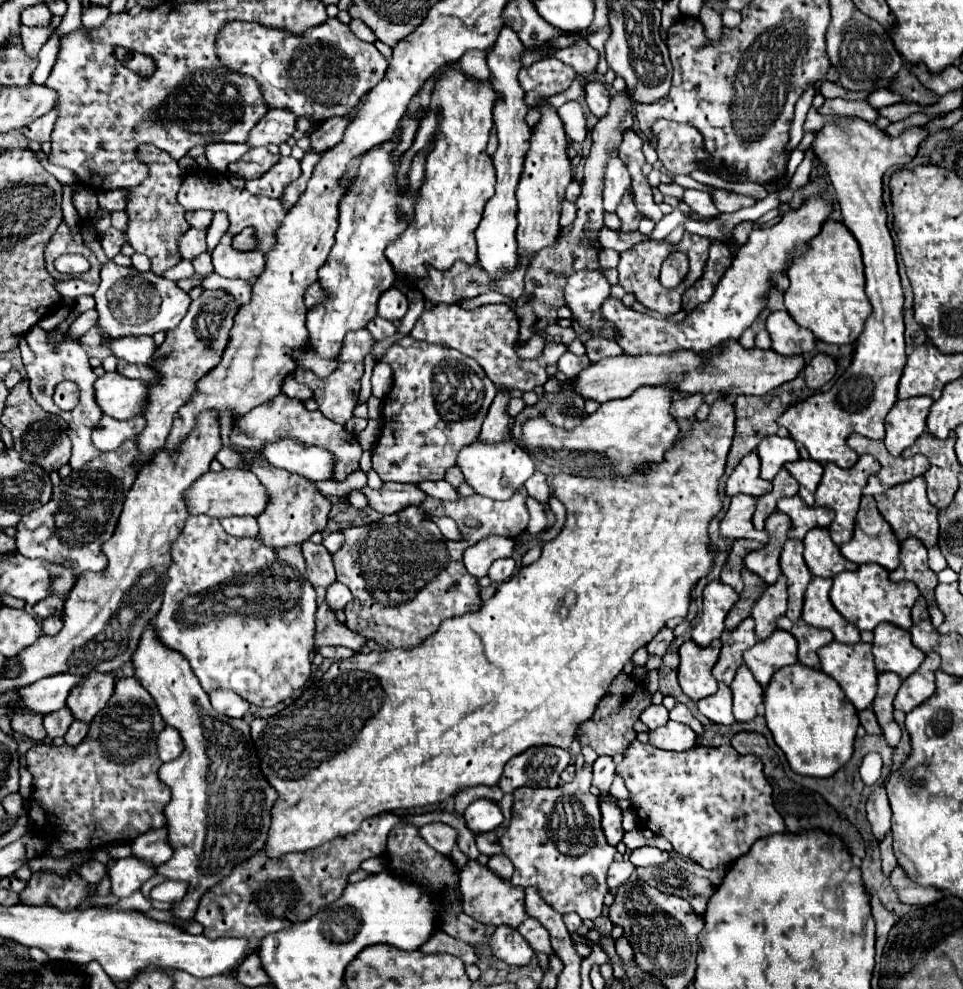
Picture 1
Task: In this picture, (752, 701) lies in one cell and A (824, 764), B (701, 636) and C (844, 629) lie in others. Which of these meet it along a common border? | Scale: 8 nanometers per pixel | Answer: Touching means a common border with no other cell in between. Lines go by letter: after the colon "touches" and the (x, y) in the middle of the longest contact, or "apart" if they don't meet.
A: touches (763, 697)
B: apart
C: apart

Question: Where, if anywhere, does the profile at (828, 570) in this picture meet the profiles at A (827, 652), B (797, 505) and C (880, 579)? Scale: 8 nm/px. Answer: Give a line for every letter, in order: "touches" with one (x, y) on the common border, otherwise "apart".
A: apart
B: touches (812, 528)
C: touches (846, 570)

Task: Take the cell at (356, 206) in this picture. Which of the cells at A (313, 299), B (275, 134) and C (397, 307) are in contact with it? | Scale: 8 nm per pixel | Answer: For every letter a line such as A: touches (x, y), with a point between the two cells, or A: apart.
A: touches (327, 295)
B: apart
C: touches (380, 296)

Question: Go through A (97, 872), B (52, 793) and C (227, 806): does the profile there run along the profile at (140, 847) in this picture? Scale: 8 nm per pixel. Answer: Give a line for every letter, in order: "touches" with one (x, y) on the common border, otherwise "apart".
A: apart
B: touches (146, 832)
C: touches (170, 847)

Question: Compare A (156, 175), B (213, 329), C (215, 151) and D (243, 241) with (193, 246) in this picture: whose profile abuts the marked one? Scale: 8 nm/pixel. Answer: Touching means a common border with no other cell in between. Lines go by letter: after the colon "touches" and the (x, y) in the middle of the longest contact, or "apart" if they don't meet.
A: touches (179, 241)
B: apart
C: apart
D: apart

